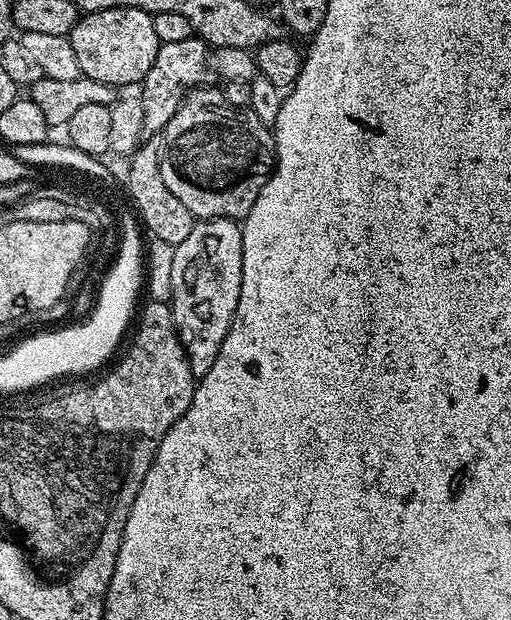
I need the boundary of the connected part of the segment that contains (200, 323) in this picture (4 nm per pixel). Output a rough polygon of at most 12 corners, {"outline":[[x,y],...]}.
{"outline":[[235,219],[175,244],[172,320],[192,374],[210,373],[238,309]]}

